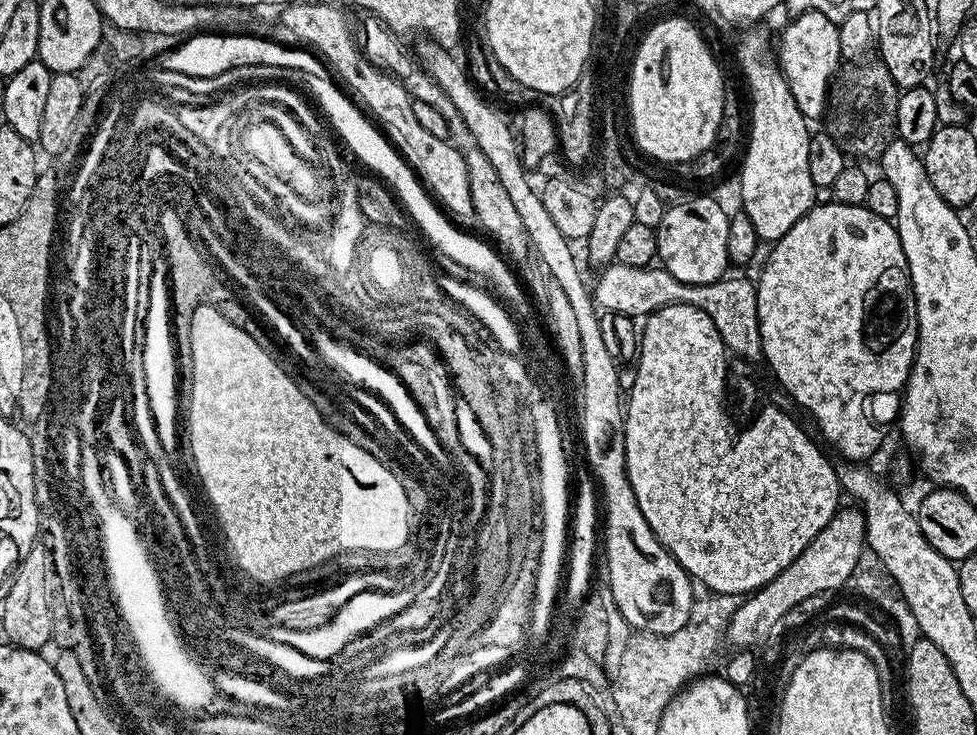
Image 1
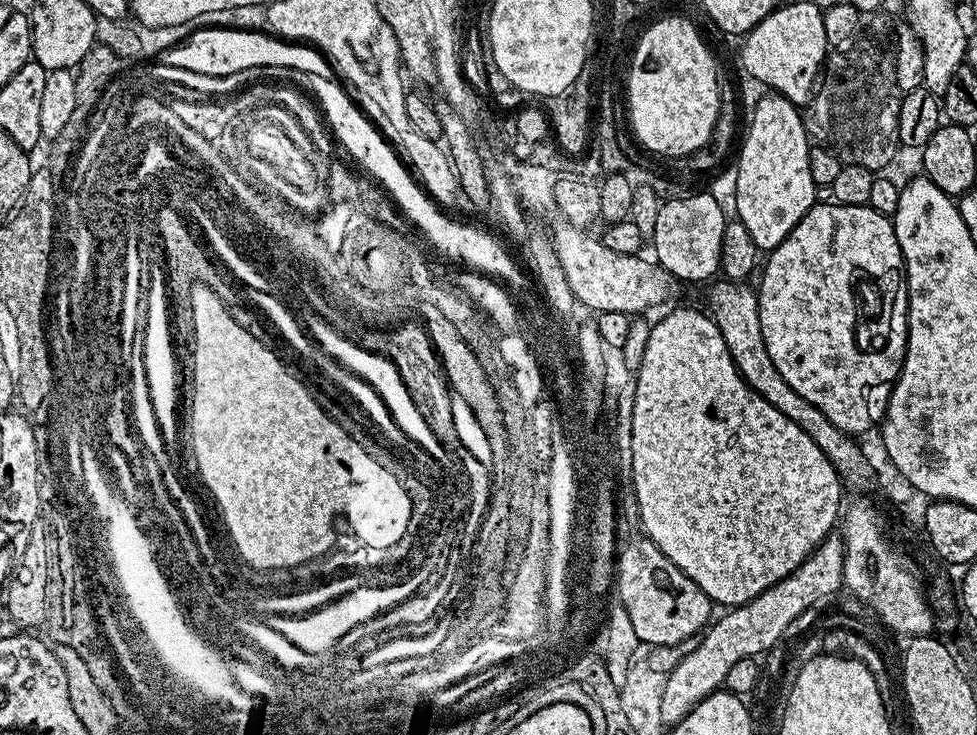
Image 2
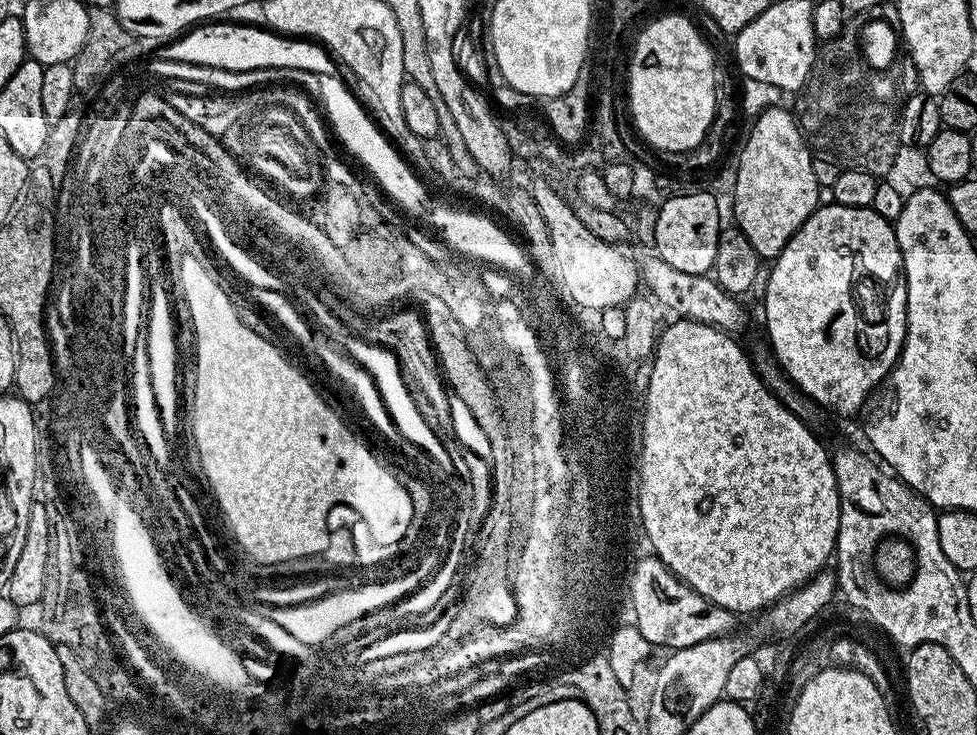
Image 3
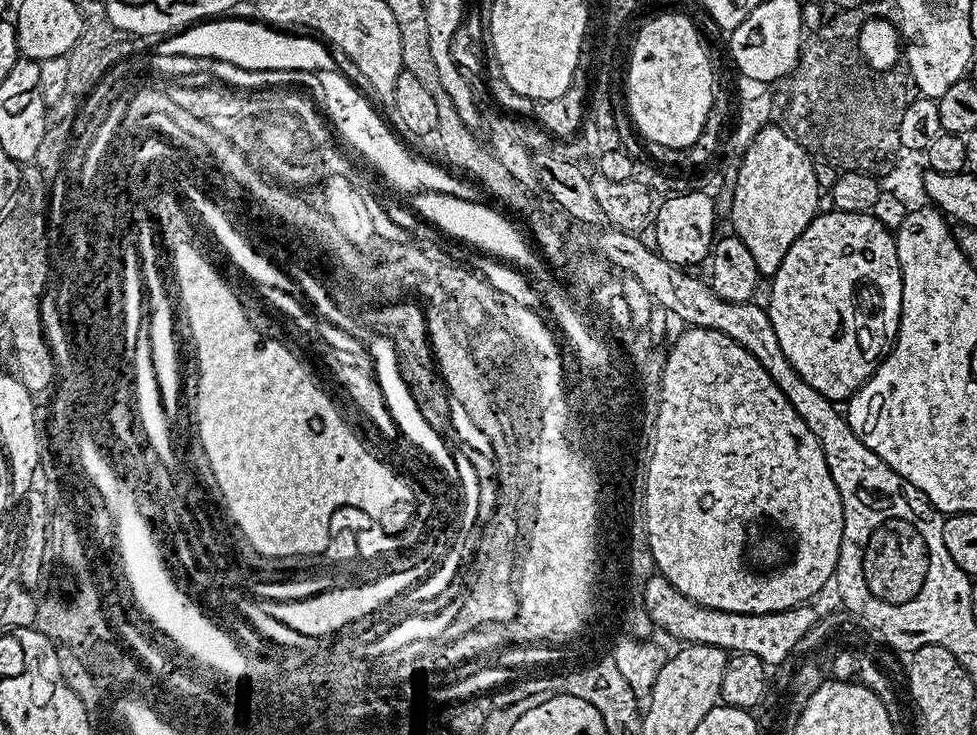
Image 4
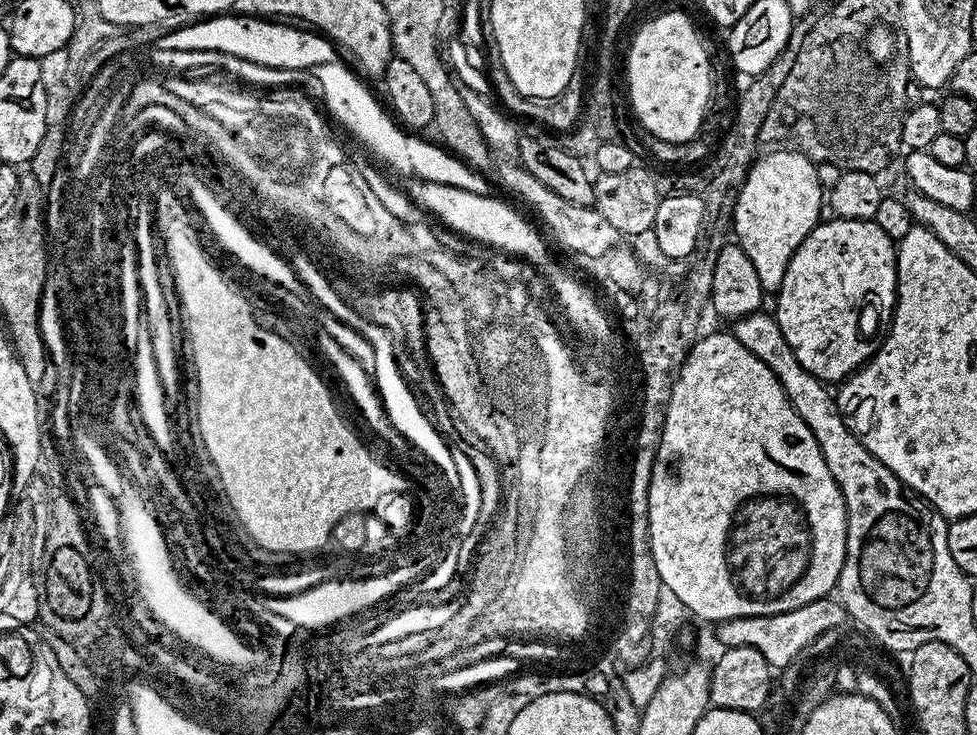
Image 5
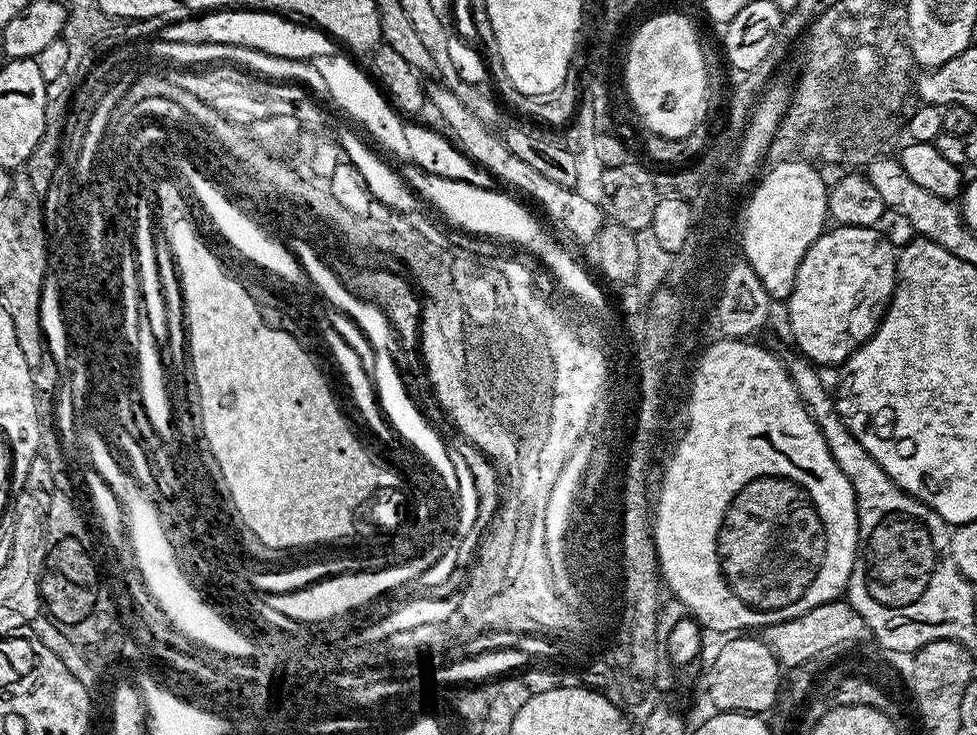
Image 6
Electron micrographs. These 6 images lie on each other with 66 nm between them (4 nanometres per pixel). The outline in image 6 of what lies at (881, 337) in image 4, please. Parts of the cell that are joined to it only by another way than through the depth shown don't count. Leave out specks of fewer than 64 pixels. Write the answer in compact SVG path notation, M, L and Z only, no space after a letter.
M832 226L821 232L810 250L806 250L796 271L792 292L786 301L786 328L790 336L792 332L791 343L795 351L817 366L840 366L845 360L849 360L875 334L876 327L888 311L892 292L896 289L897 259L897 249L890 242L886 242L886 238L882 238L882 234L875 227Z

